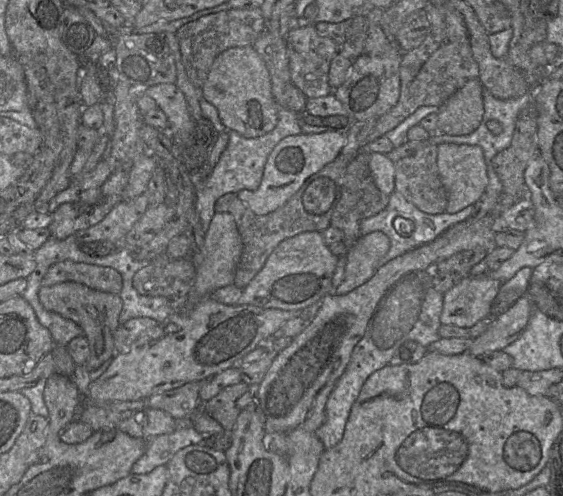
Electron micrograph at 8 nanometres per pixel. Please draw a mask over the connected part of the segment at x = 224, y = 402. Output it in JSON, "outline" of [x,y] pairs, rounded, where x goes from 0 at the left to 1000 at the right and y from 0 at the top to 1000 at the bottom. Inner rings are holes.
{"outline":[[[432,768],[405,778],[377,804],[359,813],[357,825],[393,855],[401,873],[409,873],[426,831],[419,808],[440,786],[440,780],[442,776]]]}

